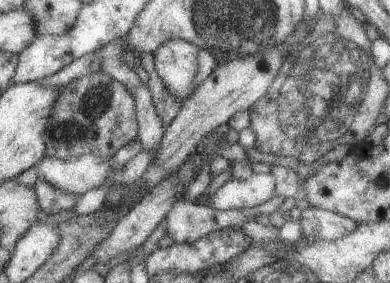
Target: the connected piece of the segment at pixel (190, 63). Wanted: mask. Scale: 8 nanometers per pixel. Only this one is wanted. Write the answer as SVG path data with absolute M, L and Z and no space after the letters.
M176 38L176 40L166 40L152 53L154 68L164 88L176 100L184 101L184 98L188 98L194 92L198 50L199 48L193 44Z

